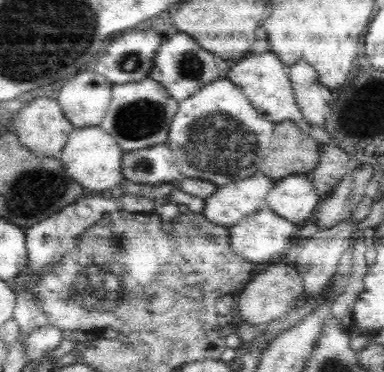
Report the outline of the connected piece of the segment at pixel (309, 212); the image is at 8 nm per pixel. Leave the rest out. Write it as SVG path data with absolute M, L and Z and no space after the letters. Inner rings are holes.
M308 174L277 180L272 192L266 196L266 204L272 211L294 224L311 220L321 200Z

